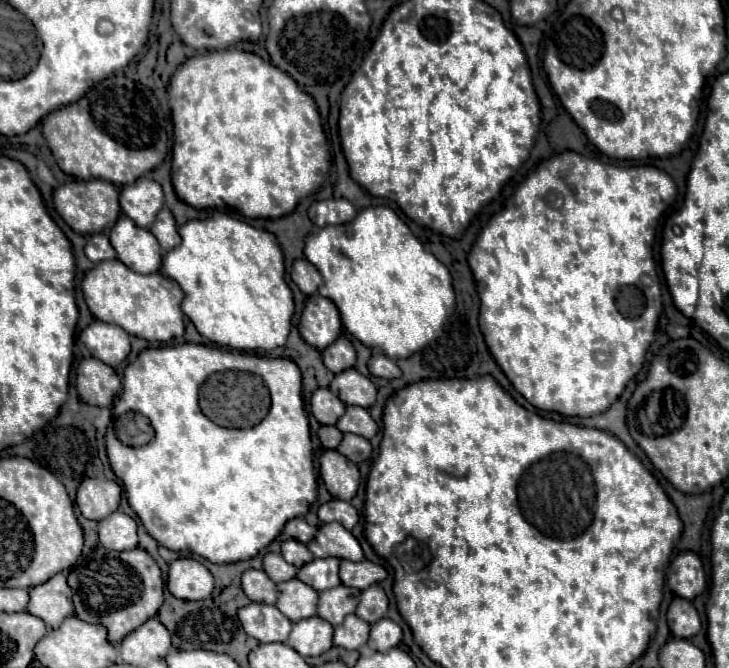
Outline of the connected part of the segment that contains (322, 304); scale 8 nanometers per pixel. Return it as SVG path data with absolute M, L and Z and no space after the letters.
M311 295L305 303L303 315L301 315L301 335L303 339L323 351L327 345L331 345L337 335L341 335L343 323L339 309L333 301L321 295Z

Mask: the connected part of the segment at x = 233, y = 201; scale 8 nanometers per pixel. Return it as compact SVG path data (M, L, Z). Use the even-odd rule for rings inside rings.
M235 47L205 51L177 67L167 95L175 125L171 177L177 197L185 203L197 209L233 207L245 217L281 217L323 185L329 173L329 149L315 99L271 61Z

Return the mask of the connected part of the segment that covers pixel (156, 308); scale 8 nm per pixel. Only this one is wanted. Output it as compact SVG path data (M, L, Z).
M117 259L101 261L85 275L81 287L89 311L99 321L121 325L127 333L147 341L169 341L175 337L183 337L185 315L181 311L181 287L171 277L161 275L159 271L141 275L131 271Z

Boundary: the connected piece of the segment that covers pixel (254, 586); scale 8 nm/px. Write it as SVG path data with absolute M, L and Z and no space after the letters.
M247 569L241 577L241 587L251 601L273 605L277 599L277 585L267 577L265 571Z

